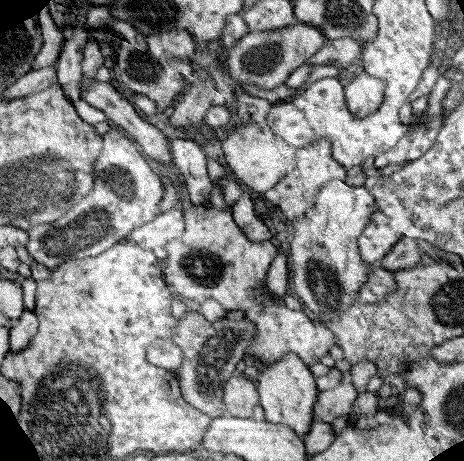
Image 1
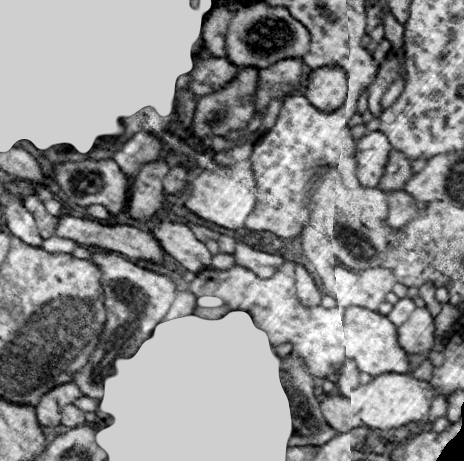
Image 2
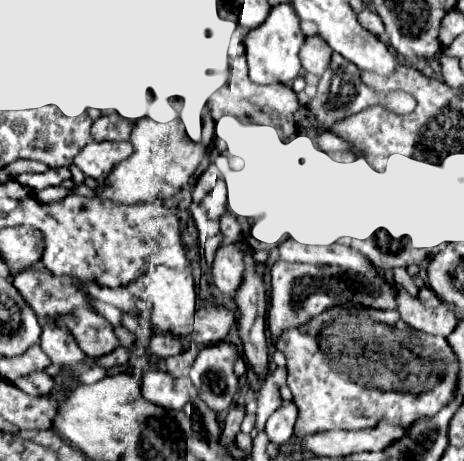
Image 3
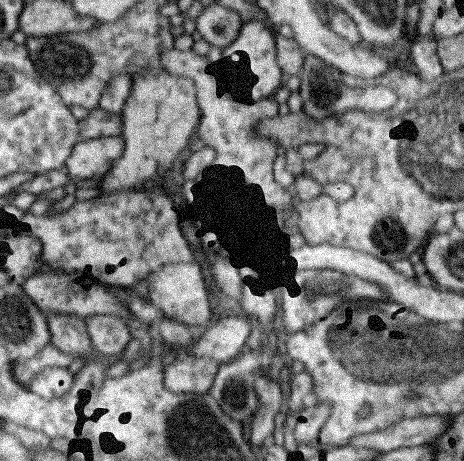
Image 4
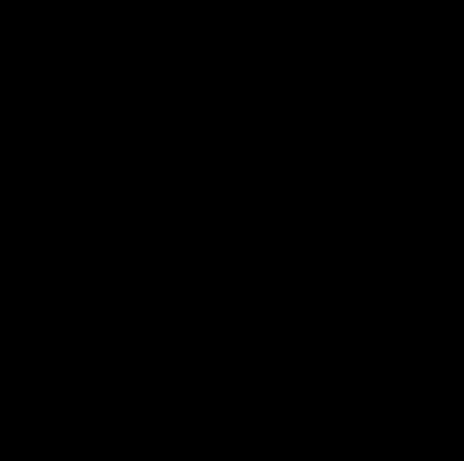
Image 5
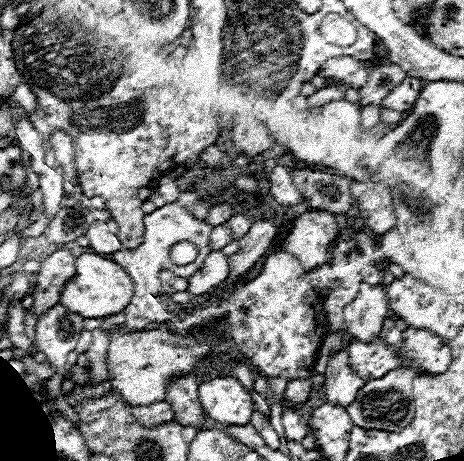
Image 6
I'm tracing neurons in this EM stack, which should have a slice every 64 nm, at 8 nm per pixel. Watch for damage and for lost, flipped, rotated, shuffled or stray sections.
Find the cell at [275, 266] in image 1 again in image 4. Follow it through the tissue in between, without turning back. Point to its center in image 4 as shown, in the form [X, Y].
[200, 160]

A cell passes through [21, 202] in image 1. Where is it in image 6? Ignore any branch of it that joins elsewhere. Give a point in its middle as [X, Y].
[272, 46]

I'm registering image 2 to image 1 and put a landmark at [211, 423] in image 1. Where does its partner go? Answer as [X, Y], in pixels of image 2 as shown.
[322, 450]

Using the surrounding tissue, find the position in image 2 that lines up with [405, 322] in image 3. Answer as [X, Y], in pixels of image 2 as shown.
[67, 383]

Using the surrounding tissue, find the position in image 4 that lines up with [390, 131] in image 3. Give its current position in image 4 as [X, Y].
[377, 129]

